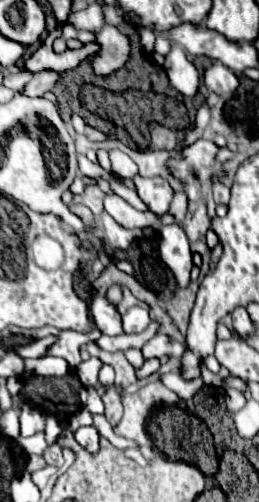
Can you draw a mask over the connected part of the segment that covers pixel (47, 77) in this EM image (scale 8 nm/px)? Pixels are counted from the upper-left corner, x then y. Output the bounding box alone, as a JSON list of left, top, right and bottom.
[22,71,60,95]

